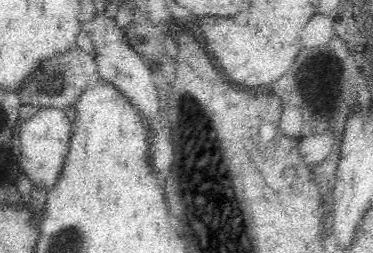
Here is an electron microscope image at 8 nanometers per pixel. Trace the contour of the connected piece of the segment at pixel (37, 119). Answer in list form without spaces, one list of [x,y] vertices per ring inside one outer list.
[[[42,108],[32,118],[25,119],[19,125],[19,142],[21,144],[21,158],[19,165],[23,174],[36,188],[45,189],[47,192],[56,186],[66,156],[68,156],[71,139],[72,125],[66,113],[59,108]]]

